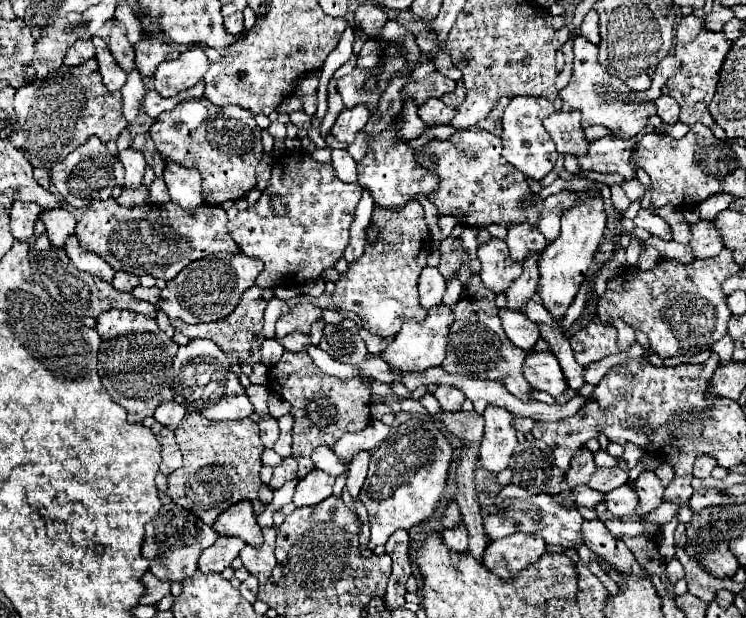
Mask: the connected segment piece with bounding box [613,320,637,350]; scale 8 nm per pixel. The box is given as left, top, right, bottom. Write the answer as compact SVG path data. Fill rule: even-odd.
M615 320L613 326L619 332L619 350L629 350L631 344L635 344L635 330L631 326L627 326L623 320Z

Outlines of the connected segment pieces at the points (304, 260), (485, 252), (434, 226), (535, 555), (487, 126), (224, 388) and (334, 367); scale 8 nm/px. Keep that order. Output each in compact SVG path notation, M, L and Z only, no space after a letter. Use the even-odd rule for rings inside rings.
M307 152L281 154L273 162L271 178L267 182L267 188L261 192L261 198L255 206L239 212L237 218L229 222L229 232L245 256L265 262L263 272L257 276L257 284L261 288L299 288L307 280L319 278L323 270L333 268L333 264L343 256L343 250L349 242L349 226L353 222L353 212L359 198L361 186L341 182L335 176L331 164L321 164Z
M491 238L489 244L479 246L479 262L481 262L481 280L483 284L493 290L495 294L507 292L513 280L517 280L523 274L523 268L519 262L511 260L507 244L503 240Z
M415 195L414 199L419 201L424 209L425 221L427 223L432 240L440 240L441 231L438 225L440 214L437 210L437 207L423 195Z
M511 534L507 538L495 540L487 546L483 562L485 566L501 576L511 578L519 570L537 562L545 552L545 542L533 534Z
M499 98L495 108L491 110L491 114L485 120L481 120L477 126L495 134L495 136L499 136L501 134L501 116L503 116L503 110L507 108L507 104L509 104L509 98Z
M191 340L187 346L179 346L173 356L175 370L175 402L187 408L187 412L199 412L205 418L219 420L241 420L253 414L253 406L245 394L245 388L239 384L237 374L229 368L225 354L211 340Z
M309 346L307 352L310 354L314 363L326 374L341 379L352 379L360 374L360 369L356 366L343 364L333 360L327 352L323 352L317 346Z

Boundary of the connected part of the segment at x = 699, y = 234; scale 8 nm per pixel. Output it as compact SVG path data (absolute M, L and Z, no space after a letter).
M697 222L691 226L691 252L695 260L705 260L723 250L723 242L719 238L719 230L713 222Z

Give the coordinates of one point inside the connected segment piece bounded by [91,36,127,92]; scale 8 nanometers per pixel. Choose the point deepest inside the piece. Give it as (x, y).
(113, 77)

